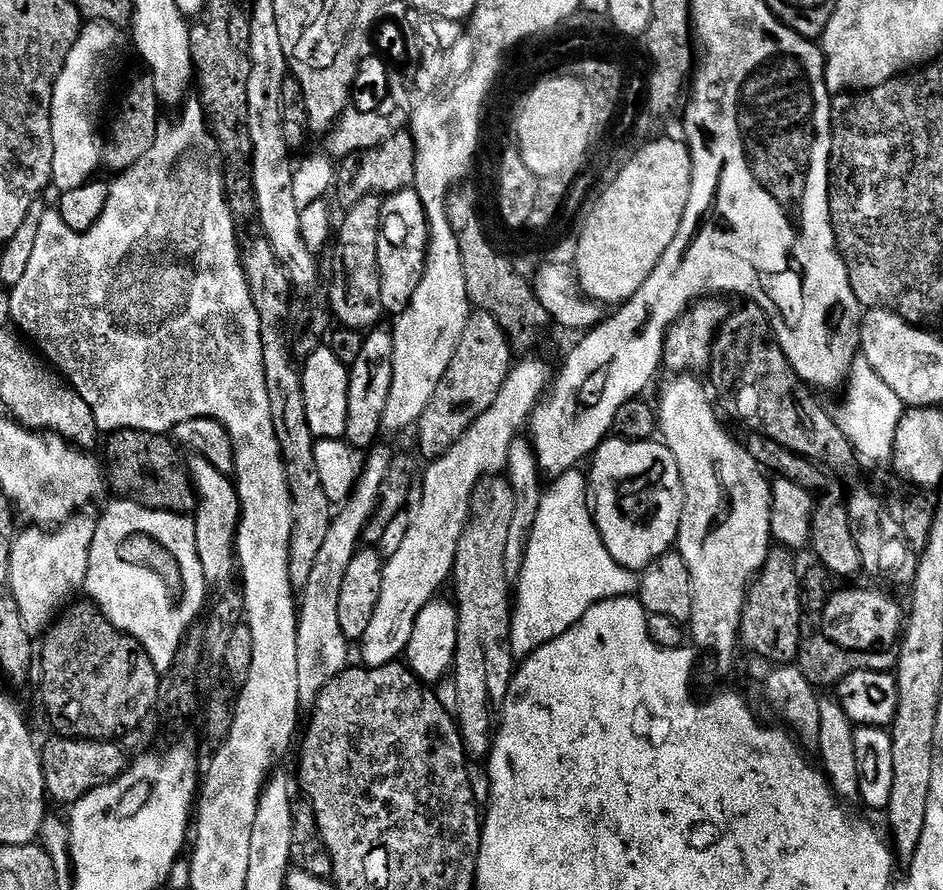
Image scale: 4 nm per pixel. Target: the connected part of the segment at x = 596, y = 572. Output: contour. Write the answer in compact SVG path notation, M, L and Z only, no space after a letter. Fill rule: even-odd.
M580 470L563 472L540 498L537 524L527 543L524 568L518 573L518 593L512 614L512 655L527 658L542 644L557 640L603 600L641 591L641 577L624 568L606 550L590 507L590 484Z

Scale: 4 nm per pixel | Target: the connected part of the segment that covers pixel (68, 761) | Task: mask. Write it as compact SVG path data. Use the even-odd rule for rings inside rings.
M57 735L48 745L43 745L40 761L44 771L44 790L53 801L65 806L77 804L83 796L114 782L124 775L130 763L119 747L110 740L72 740L68 736Z

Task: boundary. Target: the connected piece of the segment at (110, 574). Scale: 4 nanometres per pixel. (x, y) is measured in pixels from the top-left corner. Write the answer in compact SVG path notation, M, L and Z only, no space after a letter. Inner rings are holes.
M116 498L113 499L113 501L113 504L108 508L108 513L106 513L102 518L99 517L96 526L96 543L92 549L92 561L88 567L88 577L84 579L83 591L85 593L88 592L87 599L91 601L91 603L95 604L97 608L99 608L100 613L103 614L104 617L106 617L117 630L120 632L125 632L125 634L128 636L132 636L144 647L146 654L150 654L150 658L154 662L154 666L159 672L162 674L168 674L173 671L174 668L172 667L174 667L176 664L176 655L178 655L180 652L180 643L182 643L183 640L186 640L186 637L189 635L189 632L182 628L182 626L184 626L184 624L195 625L197 621L201 619L202 613L206 608L206 603L204 604L204 595L206 595L207 592L210 592L210 585L204 581L204 575L202 574L202 562L196 553L196 521L191 515L188 514L181 514L178 512L153 512L144 508L140 504L135 504L133 500ZM142 540L146 540L146 542L156 542L158 546L166 546L167 548L173 549L175 551L176 557L178 558L178 580L182 582L184 594L188 594L188 610L184 610L184 608L186 608L186 600L184 600L184 602L178 602L176 592L173 588L170 588L170 580L164 580L164 574L162 574L162 580L157 580L155 574L150 574L150 570L142 568L142 566L144 566L144 560L140 560L140 558L138 558L138 548L136 548L136 546L138 546L138 542L142 542ZM114 544L120 544L120 546L132 546L132 548L134 548L134 550L132 550L132 552L126 556L126 564L122 564L118 558L114 558Z

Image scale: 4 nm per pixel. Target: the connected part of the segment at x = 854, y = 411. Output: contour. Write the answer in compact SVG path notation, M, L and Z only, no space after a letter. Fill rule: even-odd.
M857 359L852 366L852 375L846 381L848 393L844 396L844 405L840 413L835 413L836 425L846 434L851 442L852 449L856 451L857 457L868 460L891 461L892 447L894 446L894 434L898 434L898 422L904 417L906 405L878 378L878 374L870 366L866 359Z

